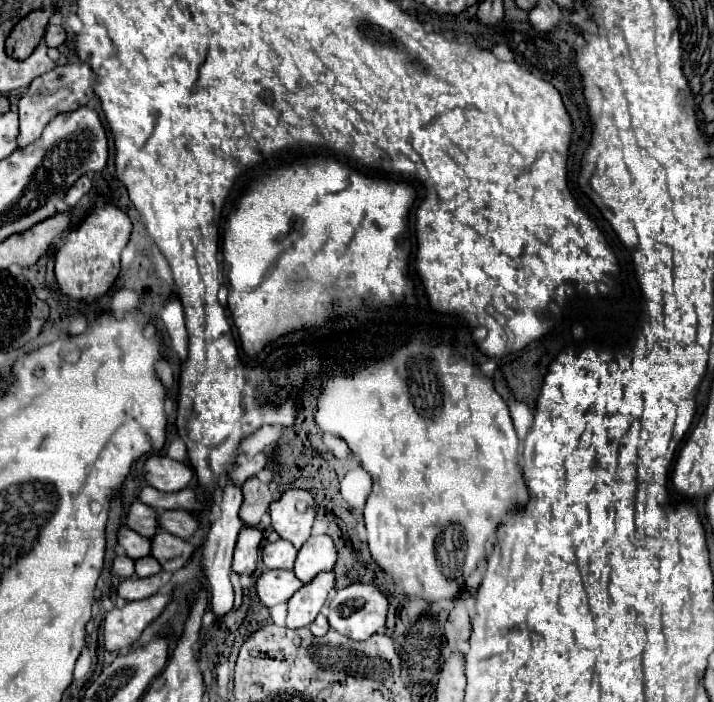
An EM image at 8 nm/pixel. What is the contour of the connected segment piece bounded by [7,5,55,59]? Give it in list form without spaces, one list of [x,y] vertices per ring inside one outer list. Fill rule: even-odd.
[[[49,5],[45,9],[37,9],[27,17],[23,17],[7,39],[7,53],[15,59],[29,57],[43,39],[53,13],[55,13],[55,5]]]

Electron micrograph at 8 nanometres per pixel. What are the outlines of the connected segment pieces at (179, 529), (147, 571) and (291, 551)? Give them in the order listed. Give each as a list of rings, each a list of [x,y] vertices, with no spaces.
[[[161,511],[157,513],[157,525],[177,537],[191,537],[197,531],[197,519],[187,511]]]
[[[151,555],[147,557],[141,557],[135,561],[135,575],[137,577],[149,577],[149,575],[155,575],[161,571],[161,565],[157,559],[153,559]]]
[[[275,541],[263,547],[263,563],[267,569],[293,569],[297,549],[289,541]]]

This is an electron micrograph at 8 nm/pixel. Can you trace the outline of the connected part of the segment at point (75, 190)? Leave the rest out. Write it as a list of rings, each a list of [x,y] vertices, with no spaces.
[[[83,175],[83,177],[79,177],[77,179],[77,183],[67,191],[67,195],[65,195],[65,205],[69,205],[69,207],[73,207],[73,205],[77,205],[77,201],[83,197],[83,195],[87,195],[91,191],[91,179],[87,177],[87,175]]]

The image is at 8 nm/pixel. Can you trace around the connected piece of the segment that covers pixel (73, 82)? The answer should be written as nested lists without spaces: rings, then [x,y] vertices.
[[[77,61],[77,63],[57,65],[49,73],[33,79],[33,83],[25,91],[25,95],[19,99],[19,111],[23,111],[23,113],[19,113],[19,123],[21,125],[19,125],[17,147],[21,149],[21,147],[37,141],[41,137],[43,127],[57,113],[75,111],[81,105],[87,105],[93,99],[93,95],[95,95],[95,91],[93,91],[95,89],[95,83],[97,83],[97,75],[93,73],[89,61]]]

